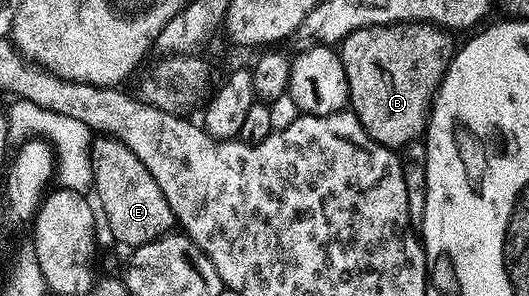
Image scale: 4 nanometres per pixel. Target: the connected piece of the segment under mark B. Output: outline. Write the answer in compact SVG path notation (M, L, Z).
M417 23L410 25L390 25L388 27L364 27L358 31L352 31L349 36L341 40L339 44L339 54L341 56L341 68L344 71L347 84L347 103L351 108L353 116L360 121L366 134L375 140L376 143L382 143L390 149L401 149L405 144L416 140L424 132L427 122L427 110L431 105L431 100L436 92L437 84L441 82L441 77L446 68L449 67L451 58L451 46L449 47L450 36L428 23Z

